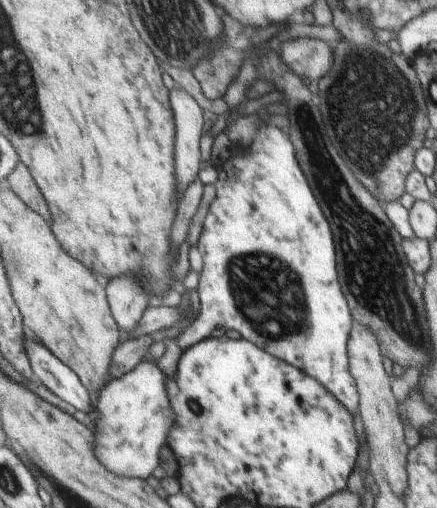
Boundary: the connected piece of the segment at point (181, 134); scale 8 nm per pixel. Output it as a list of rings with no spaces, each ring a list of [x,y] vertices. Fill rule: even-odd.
[[[181,87],[171,88],[169,99],[176,132],[175,166],[179,166],[177,198],[181,200],[185,188],[197,178],[203,114],[197,102]]]

